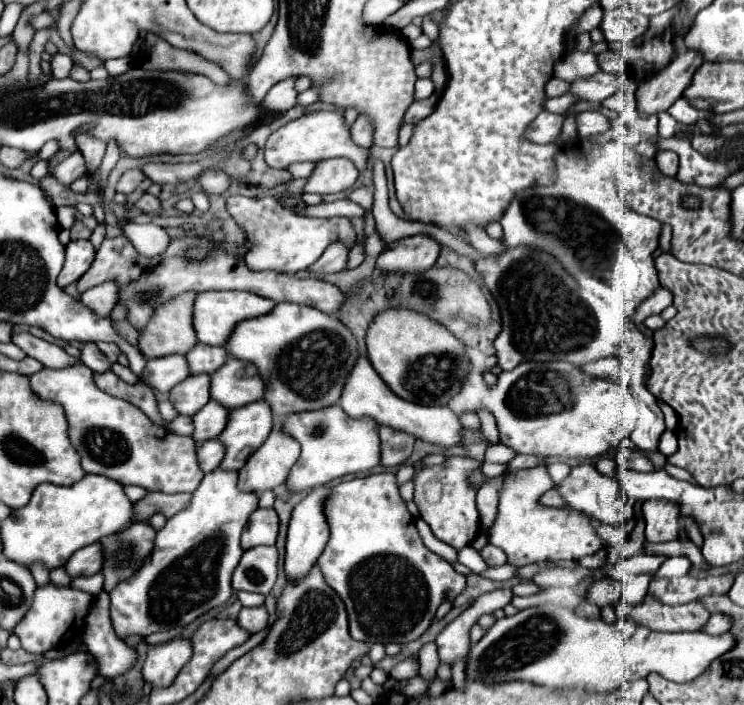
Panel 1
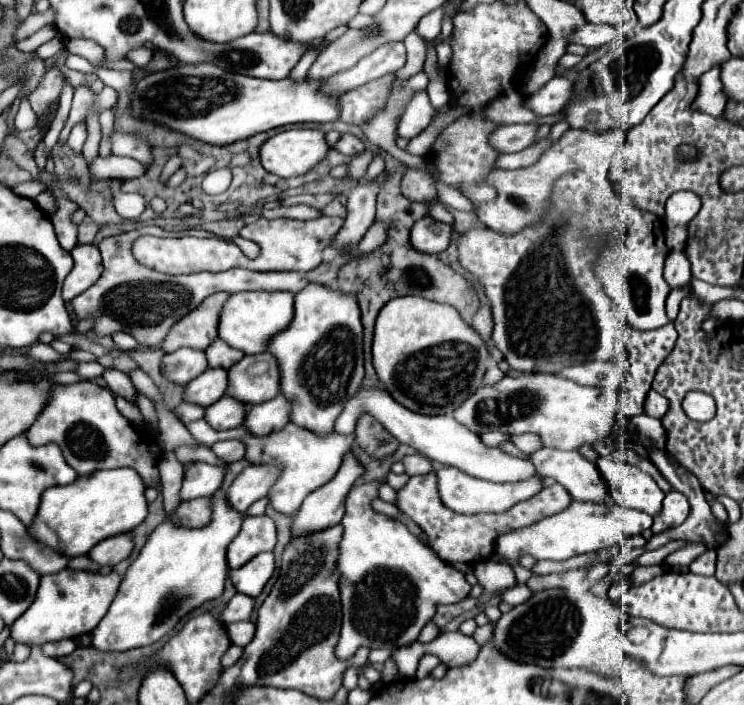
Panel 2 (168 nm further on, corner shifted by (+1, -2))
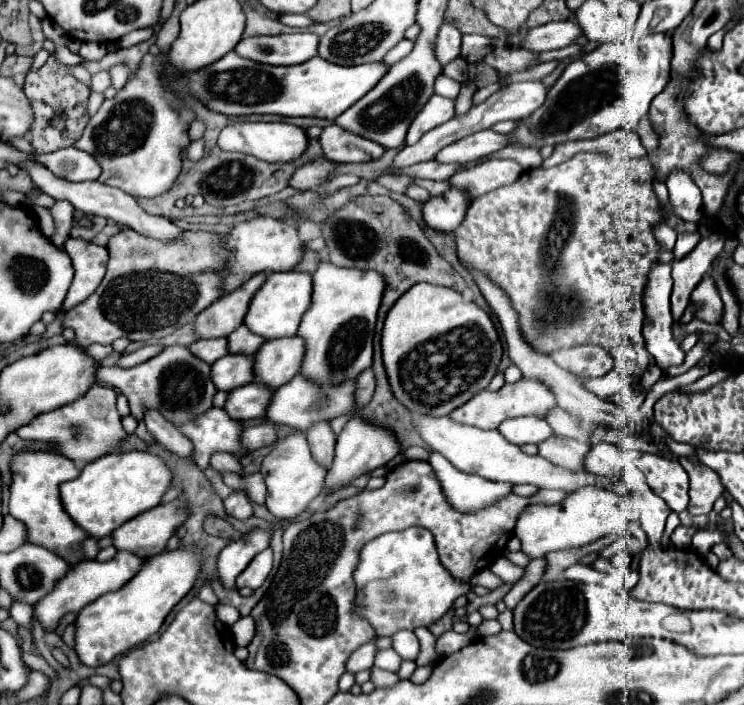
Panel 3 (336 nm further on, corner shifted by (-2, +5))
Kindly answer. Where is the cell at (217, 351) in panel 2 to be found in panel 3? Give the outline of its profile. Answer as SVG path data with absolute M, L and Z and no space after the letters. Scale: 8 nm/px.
M239 326L235 332L231 332L227 336L227 348L229 354L247 354L253 356L259 350L259 344L263 344L265 340L255 336L253 332L247 332L245 326Z

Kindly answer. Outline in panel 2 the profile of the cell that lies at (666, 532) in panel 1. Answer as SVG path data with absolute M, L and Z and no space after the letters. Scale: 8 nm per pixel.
M670 491L664 497L664 509L662 509L662 513L654 517L652 533L662 533L666 529L678 527L688 517L688 511L690 511L688 497L686 495L680 495L678 491Z

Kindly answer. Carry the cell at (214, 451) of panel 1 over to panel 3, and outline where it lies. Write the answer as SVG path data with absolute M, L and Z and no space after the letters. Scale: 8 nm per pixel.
M265 422L261 426L245 428L241 434L241 444L243 444L245 452L253 452L253 450L259 450L263 446L271 446L273 442L275 442L273 422Z

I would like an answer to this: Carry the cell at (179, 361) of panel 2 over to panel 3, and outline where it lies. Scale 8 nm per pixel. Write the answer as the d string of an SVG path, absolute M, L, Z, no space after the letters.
M213 338L213 340L197 340L191 346L187 346L193 356L199 360L213 364L215 360L223 358L227 354L227 340L225 338Z

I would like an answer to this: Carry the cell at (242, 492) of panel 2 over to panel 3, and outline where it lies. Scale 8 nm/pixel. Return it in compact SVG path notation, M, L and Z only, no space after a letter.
M235 490L231 496L225 498L225 510L227 510L227 514L231 514L231 516L235 516L239 520L245 520L245 518L249 518L253 514L251 500L243 490Z

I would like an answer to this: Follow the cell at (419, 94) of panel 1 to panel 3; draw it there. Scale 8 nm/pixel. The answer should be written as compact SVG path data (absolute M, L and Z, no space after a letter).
M433 94L427 104L421 108L421 112L415 116L415 120L411 122L409 126L409 132L407 132L407 144L415 144L419 142L419 138L429 132L431 128L451 120L455 116L455 102L449 100L449 98L443 98L443 96L437 96Z

